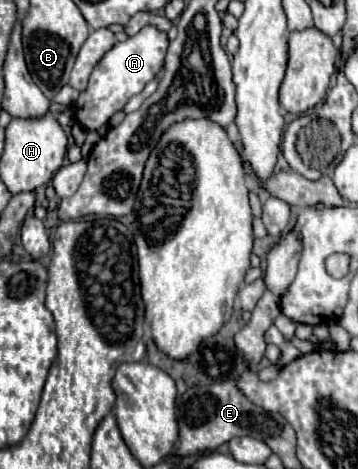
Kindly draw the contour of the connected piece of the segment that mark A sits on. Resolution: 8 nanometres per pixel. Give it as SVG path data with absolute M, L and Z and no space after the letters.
M146 25L136 35L128 37L122 43L116 43L114 49L110 49L110 53L106 53L102 61L98 61L94 73L90 75L88 87L72 105L76 121L88 131L100 131L100 127L104 127L116 111L124 109L130 97L138 95L144 85L156 77L156 73L164 65L168 45L168 33L156 29L154 25Z

